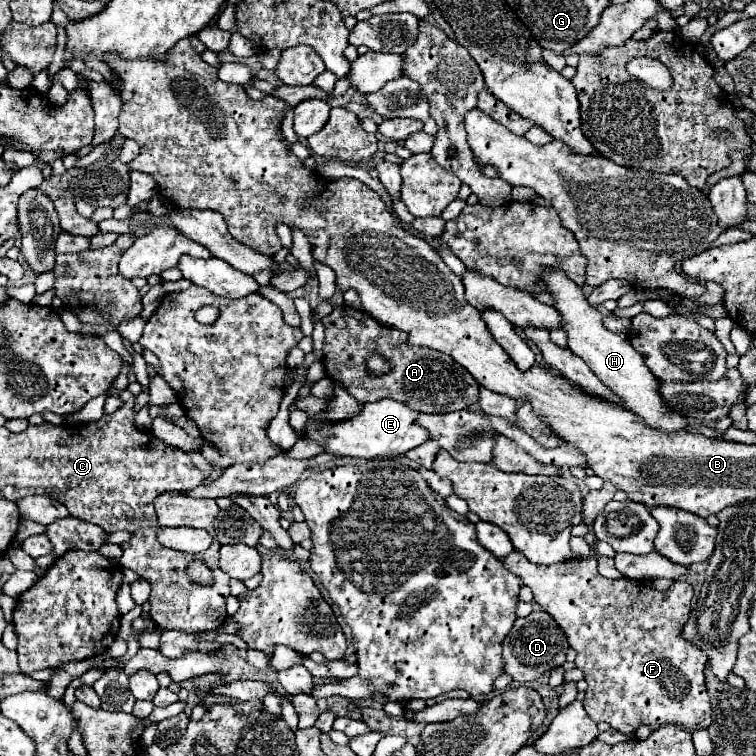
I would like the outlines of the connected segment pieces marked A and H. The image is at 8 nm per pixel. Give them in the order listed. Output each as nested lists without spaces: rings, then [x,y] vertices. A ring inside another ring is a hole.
[[[341,305],[323,317],[323,325],[325,345],[321,363],[325,373],[331,381],[343,385],[359,403],[389,397],[405,403],[417,413],[451,413],[479,401],[479,383],[453,357],[429,347],[407,345],[407,333],[377,323],[365,311]],[[373,353],[379,353],[391,365],[391,371],[383,377],[375,377],[367,369],[367,357]]]
[[[561,271],[543,273],[543,281],[547,283],[547,287],[555,299],[555,309],[563,317],[563,329],[569,339],[569,349],[577,357],[581,357],[589,365],[589,369],[625,401],[627,409],[641,415],[651,427],[667,431],[667,433],[681,431],[687,421],[681,415],[675,415],[673,411],[669,411],[665,407],[665,403],[661,401],[661,397],[657,393],[657,377],[647,369],[643,357],[633,349],[629,337],[607,331],[601,323],[603,313],[599,313],[595,307],[591,307],[585,299],[585,293],[581,291],[581,287],[577,287],[573,281],[563,277]]]

